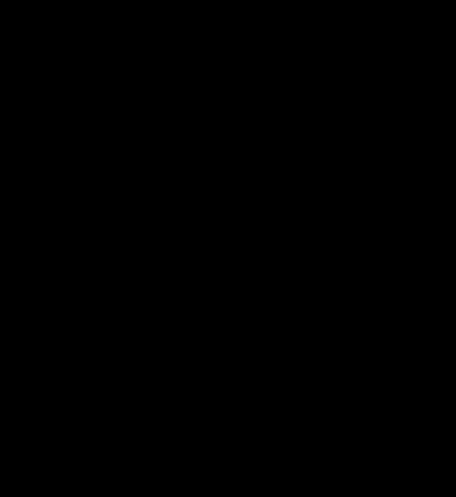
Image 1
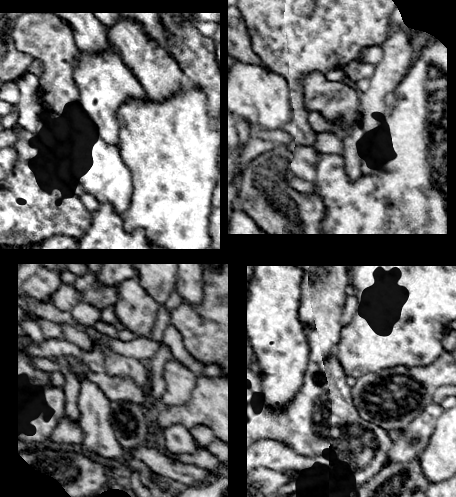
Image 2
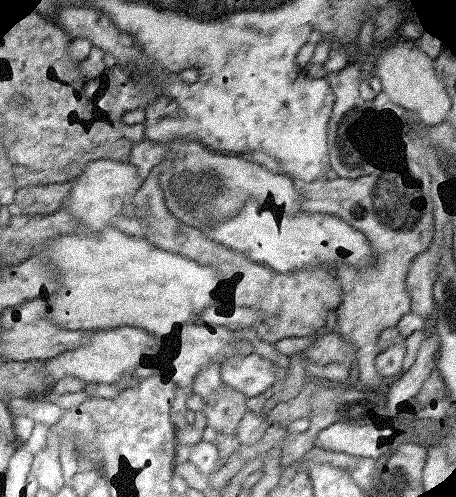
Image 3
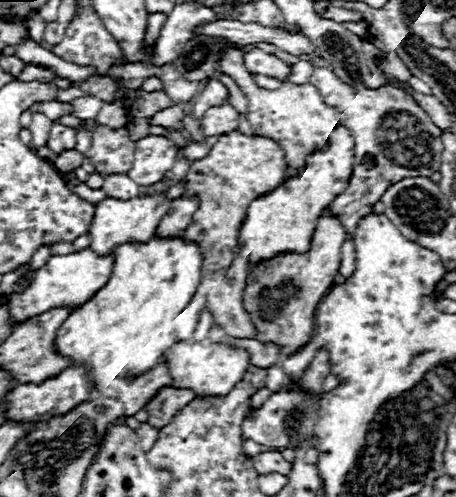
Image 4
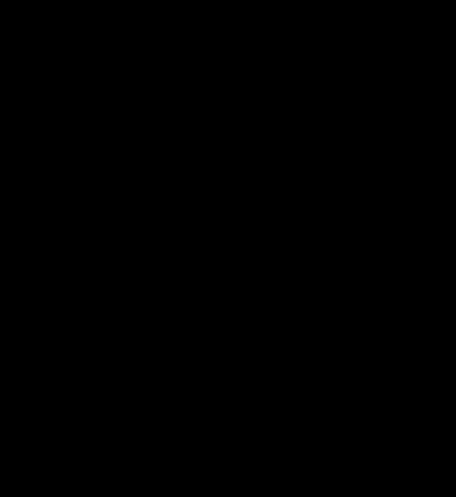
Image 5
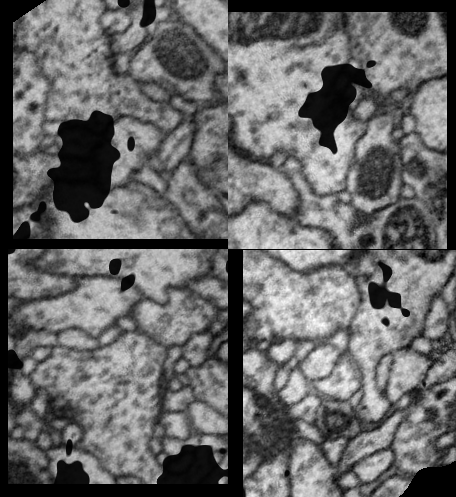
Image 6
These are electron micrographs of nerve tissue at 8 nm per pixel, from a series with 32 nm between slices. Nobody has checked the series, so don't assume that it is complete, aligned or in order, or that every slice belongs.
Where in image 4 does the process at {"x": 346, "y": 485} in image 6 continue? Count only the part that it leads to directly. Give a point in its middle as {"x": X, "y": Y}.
{"x": 155, "y": 21}

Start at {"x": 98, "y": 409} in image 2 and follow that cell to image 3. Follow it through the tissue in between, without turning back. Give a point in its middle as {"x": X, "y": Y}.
{"x": 369, "y": 442}

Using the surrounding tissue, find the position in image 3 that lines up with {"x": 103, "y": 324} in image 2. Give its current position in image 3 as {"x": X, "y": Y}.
{"x": 261, "y": 411}

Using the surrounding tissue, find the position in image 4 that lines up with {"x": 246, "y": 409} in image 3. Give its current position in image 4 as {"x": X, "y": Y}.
{"x": 125, "y": 136}

